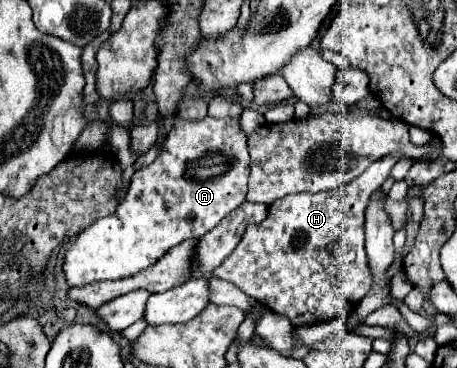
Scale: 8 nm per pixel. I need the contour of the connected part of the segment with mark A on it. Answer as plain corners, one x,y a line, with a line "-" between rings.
206,115
200,121
186,121
176,117
172,129
160,145
160,153
154,163
132,175
130,189
124,201
118,205
116,213
94,221
68,247
64,257
64,273
70,287
102,279
132,277
138,271
154,265
160,257
164,257
164,253
168,253
168,249
180,245
182,241
200,239
204,233
214,229
230,211
246,201
248,173
250,155
246,147
246,133
242,131
238,117
212,119

